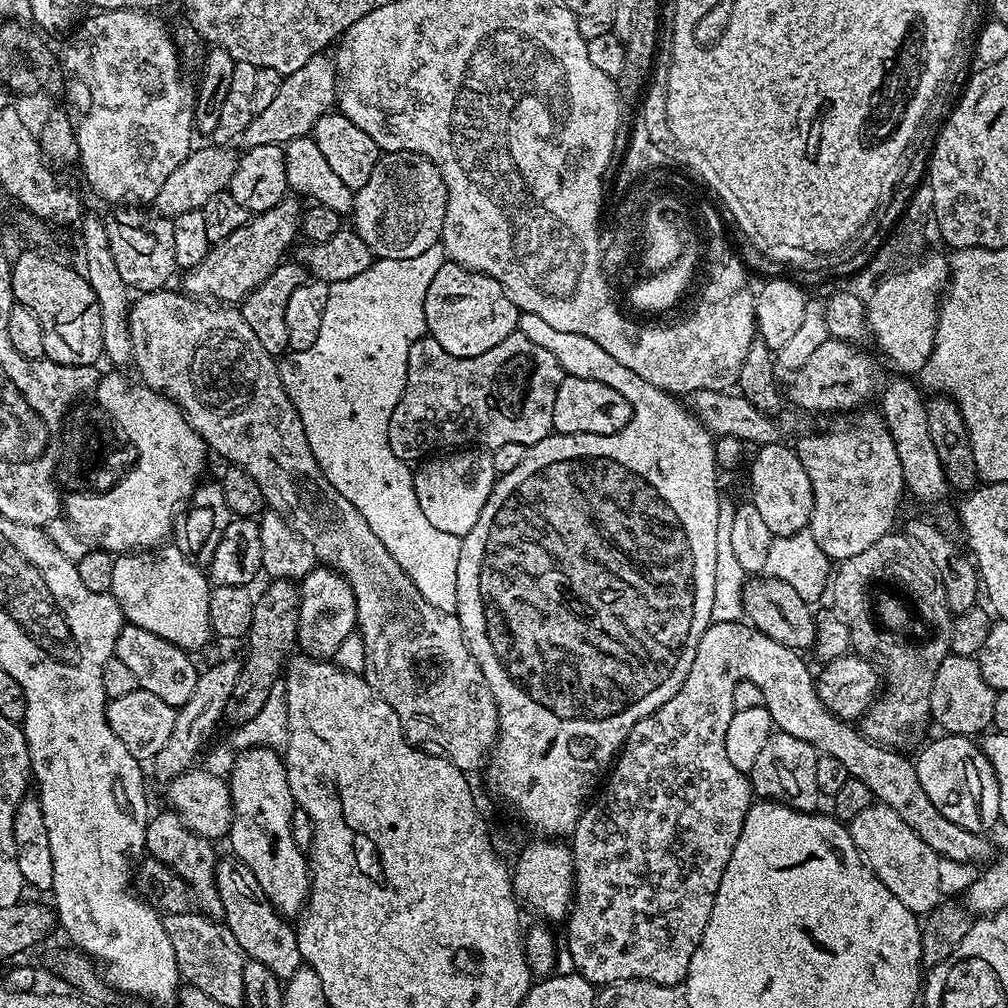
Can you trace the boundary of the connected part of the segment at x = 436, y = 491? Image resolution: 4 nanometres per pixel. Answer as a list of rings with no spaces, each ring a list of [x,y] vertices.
[[[452,450],[425,459],[420,466],[420,469],[415,469],[412,481],[422,514],[426,514],[430,526],[438,526],[438,530],[446,530],[446,534],[462,538],[472,529],[474,522],[478,522],[478,514],[482,514],[482,506],[486,506],[498,479],[491,451]]]

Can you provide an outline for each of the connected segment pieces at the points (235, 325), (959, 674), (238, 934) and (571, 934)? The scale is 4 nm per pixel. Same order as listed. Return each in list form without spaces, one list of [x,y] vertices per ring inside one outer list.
[[[177,290],[177,292],[168,291],[145,292],[137,295],[131,301],[128,310],[132,364],[134,368],[140,371],[139,379],[147,388],[152,388],[155,392],[160,392],[162,395],[167,396],[169,400],[172,400],[177,408],[184,413],[184,419],[187,420],[191,428],[203,438],[205,444],[215,455],[217,452],[222,459],[228,460],[224,462],[246,470],[250,474],[250,478],[254,478],[254,482],[258,482],[258,490],[262,490],[262,498],[265,505],[271,511],[280,515],[298,534],[302,534],[302,538],[306,538],[306,542],[310,542],[310,546],[314,548],[317,561],[321,565],[332,568],[346,578],[350,590],[354,590],[356,626],[358,635],[362,638],[364,649],[366,650],[366,662],[364,663],[362,675],[366,683],[396,711],[401,724],[404,725],[404,735],[408,737],[408,743],[423,748],[431,756],[444,757],[454,766],[458,766],[458,770],[462,770],[466,774],[473,774],[472,772],[478,771],[480,767],[481,771],[485,767],[486,761],[489,759],[496,743],[500,723],[498,722],[498,710],[494,702],[494,694],[490,694],[490,686],[464,640],[464,631],[460,625],[460,619],[453,613],[439,612],[437,608],[430,606],[430,602],[426,602],[426,598],[422,598],[422,594],[416,589],[414,582],[398,566],[398,562],[394,562],[394,558],[386,550],[386,546],[382,546],[382,542],[378,539],[378,534],[374,534],[374,530],[370,530],[370,522],[366,522],[366,518],[362,518],[362,514],[358,514],[354,502],[350,502],[347,498],[342,498],[342,494],[338,494],[338,490],[334,490],[334,486],[330,486],[326,474],[322,474],[318,462],[312,459],[310,442],[306,442],[306,430],[302,430],[302,418],[298,418],[298,410],[294,406],[294,402],[290,402],[290,398],[282,386],[277,357],[271,356],[258,343],[254,330],[250,330],[250,326],[246,326],[239,307],[221,306],[219,303],[209,302],[204,298],[187,295],[180,290]]]
[[[949,654],[942,666],[938,666],[938,674],[934,674],[934,686],[930,690],[931,719],[935,723],[937,720],[945,733],[979,737],[993,727],[996,694],[997,689],[991,688],[986,678],[982,678],[979,659]]]
[[[231,854],[225,856],[225,860],[223,857],[216,862],[216,889],[224,911],[222,922],[228,927],[230,934],[234,934],[234,939],[238,941],[238,946],[242,946],[247,959],[262,962],[262,966],[269,968],[270,974],[274,974],[281,982],[287,982],[302,965],[295,927],[291,923],[288,925],[289,921],[266,899],[262,886],[258,886],[258,878],[254,878],[250,866],[246,866]]]
[[[719,620],[709,624],[702,634],[694,650],[694,662],[690,662],[690,674],[686,674],[674,698],[654,710],[654,714],[639,720],[630,730],[624,739],[624,747],[607,773],[606,783],[580,813],[580,821],[570,837],[576,890],[566,921],[568,956],[574,971],[597,986],[623,980],[649,980],[680,986],[688,979],[690,958],[694,958],[706,922],[710,922],[710,910],[714,910],[718,882],[722,882],[726,862],[730,862],[730,854],[734,854],[734,846],[738,846],[742,822],[754,803],[751,779],[734,770],[726,754],[726,729],[736,711],[734,686],[743,680],[761,686],[780,684],[775,711],[800,712],[801,722],[808,724],[806,739],[810,746],[814,746],[817,753],[838,758],[851,779],[866,782],[873,797],[890,806],[890,810],[894,810],[894,814],[898,814],[930,850],[954,862],[977,866],[993,859],[992,844],[987,835],[962,830],[958,822],[950,822],[950,818],[930,802],[926,790],[922,790],[922,782],[918,782],[915,763],[907,760],[903,751],[875,744],[855,723],[838,719],[826,707],[816,693],[814,672],[808,669],[797,649],[782,646],[782,642],[774,642],[774,638],[766,638],[766,634],[747,622],[735,624],[732,620]]]

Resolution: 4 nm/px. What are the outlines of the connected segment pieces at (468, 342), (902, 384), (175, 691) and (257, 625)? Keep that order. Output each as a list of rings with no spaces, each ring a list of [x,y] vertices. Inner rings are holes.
[[[446,262],[438,270],[438,274],[434,274],[434,282],[430,282],[430,290],[426,290],[424,327],[427,335],[433,336],[438,346],[442,346],[442,350],[458,358],[470,358],[478,354],[486,354],[486,350],[494,350],[498,342],[510,338],[510,334],[518,331],[520,314],[520,308],[508,297],[506,290],[498,281],[481,272],[463,268],[461,264]]]
[[[896,378],[884,388],[884,393],[880,396],[880,412],[884,426],[892,436],[894,446],[898,450],[898,462],[902,462],[902,478],[904,479],[905,489],[913,496],[921,500],[924,504],[940,504],[950,493],[950,485],[946,478],[946,470],[942,470],[942,462],[938,458],[938,449],[930,438],[930,422],[926,414],[926,396],[923,396],[914,385],[911,379]]]
[[[125,623],[118,634],[114,655],[134,673],[134,678],[138,678],[138,688],[162,698],[166,706],[181,708],[194,691],[198,667],[188,657],[191,655],[174,642],[166,642],[166,638],[158,638],[158,634],[150,634],[150,630],[142,630],[142,626]]]
[[[272,580],[269,585],[254,603],[254,618],[246,637],[248,657],[243,657],[240,677],[224,711],[227,723],[232,723],[232,726],[250,722],[250,718],[254,718],[254,714],[262,710],[266,698],[270,698],[270,690],[278,686],[276,675],[285,671],[286,659],[293,653],[296,644],[300,613],[300,589],[297,581]]]

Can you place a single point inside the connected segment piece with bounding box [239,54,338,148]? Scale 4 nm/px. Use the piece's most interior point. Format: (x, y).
(306, 96)

